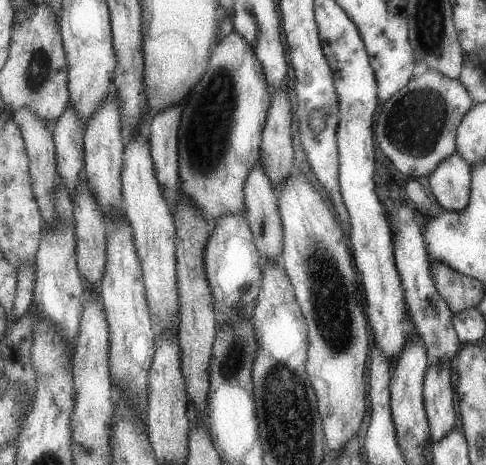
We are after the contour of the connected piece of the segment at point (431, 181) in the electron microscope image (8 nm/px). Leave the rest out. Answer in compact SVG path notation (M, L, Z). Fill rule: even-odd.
M454 150L451 156L446 156L427 175L427 184L428 191L433 194L442 210L459 212L469 202L469 164Z

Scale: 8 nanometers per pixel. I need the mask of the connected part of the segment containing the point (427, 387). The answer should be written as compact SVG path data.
M431 364L426 368L422 382L422 401L429 427L428 442L439 442L455 424L454 392L449 381L449 364Z

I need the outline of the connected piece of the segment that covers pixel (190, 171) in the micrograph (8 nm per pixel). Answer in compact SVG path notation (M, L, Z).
M235 32L222 37L211 48L204 70L181 110L177 128L178 186L180 192L201 210L205 222L212 225L221 216L244 216L243 184L251 168L258 164L259 142L271 91L252 48Z

